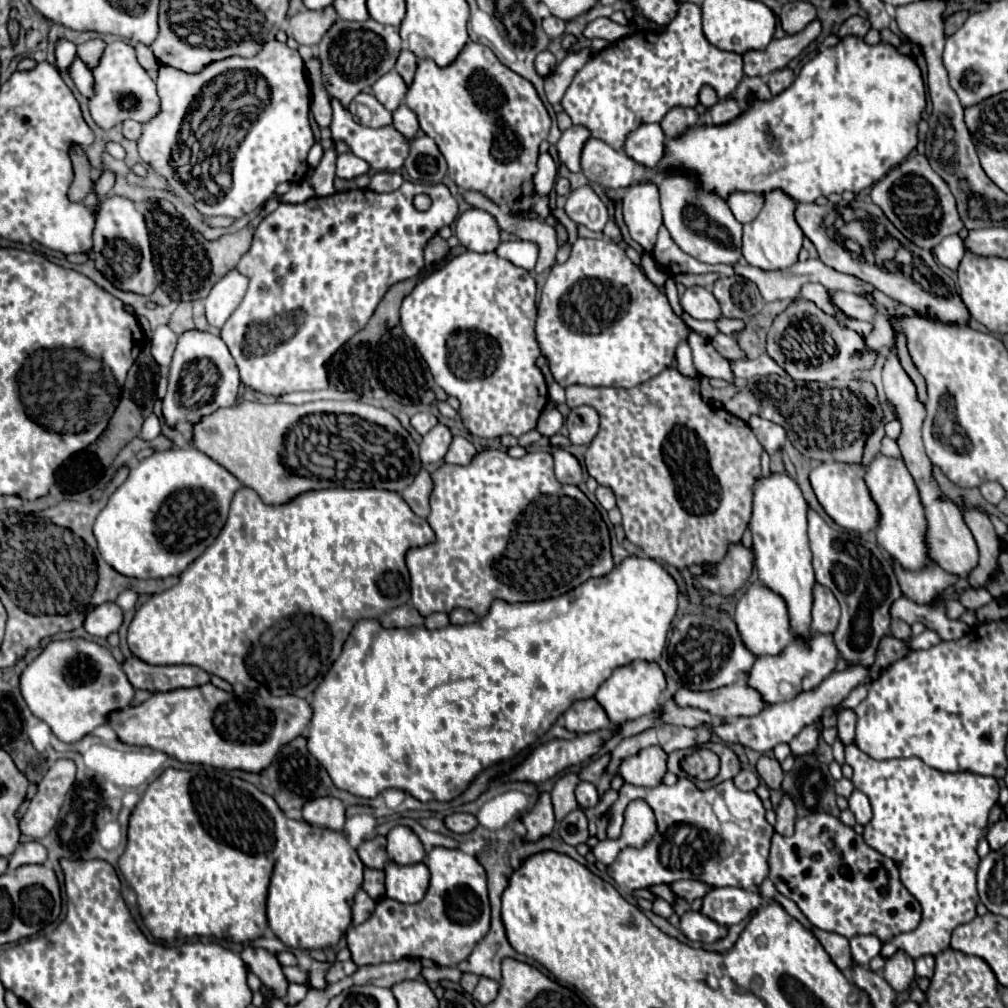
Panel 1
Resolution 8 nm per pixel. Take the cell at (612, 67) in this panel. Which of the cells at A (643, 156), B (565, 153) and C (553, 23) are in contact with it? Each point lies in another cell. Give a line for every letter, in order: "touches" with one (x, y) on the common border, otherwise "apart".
A: touches (636, 128)
B: touches (583, 126)
C: apart

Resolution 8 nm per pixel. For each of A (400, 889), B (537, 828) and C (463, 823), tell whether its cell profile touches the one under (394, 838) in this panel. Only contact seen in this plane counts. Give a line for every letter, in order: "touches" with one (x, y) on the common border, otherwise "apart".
A: touches (402, 864)
B: apart
C: apart

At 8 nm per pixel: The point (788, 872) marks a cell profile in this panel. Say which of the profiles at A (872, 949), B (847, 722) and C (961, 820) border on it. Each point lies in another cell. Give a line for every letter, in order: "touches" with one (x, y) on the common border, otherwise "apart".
A: touches (868, 934)
B: apart
C: touches (918, 903)

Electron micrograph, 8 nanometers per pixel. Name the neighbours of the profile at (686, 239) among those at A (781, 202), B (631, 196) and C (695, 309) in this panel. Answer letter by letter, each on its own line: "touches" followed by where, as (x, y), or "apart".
A: touches (741, 242)
B: touches (660, 203)
C: apart

